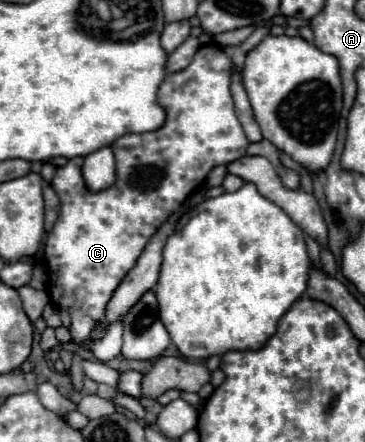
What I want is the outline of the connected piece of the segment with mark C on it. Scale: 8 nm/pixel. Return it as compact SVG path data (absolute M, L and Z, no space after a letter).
M204 45L194 55L192 63L178 71L168 73L158 89L158 105L166 111L166 121L158 131L124 135L112 143L116 157L116 181L108 189L90 191L82 177L82 157L70 159L64 167L58 167L50 187L60 197L60 215L48 233L44 257L50 269L50 299L58 311L68 311L72 319L72 343L80 349L88 349L98 361L106 363L120 355L122 347L122 321L108 323L100 337L92 337L96 325L104 323L106 305L126 277L126 273L136 265L138 255L146 247L152 233L174 213L180 203L196 189L205 186L210 169L218 165L228 165L246 155L248 139L244 131L240 133L240 121L234 113L234 103L230 95L230 57L216 45Z

